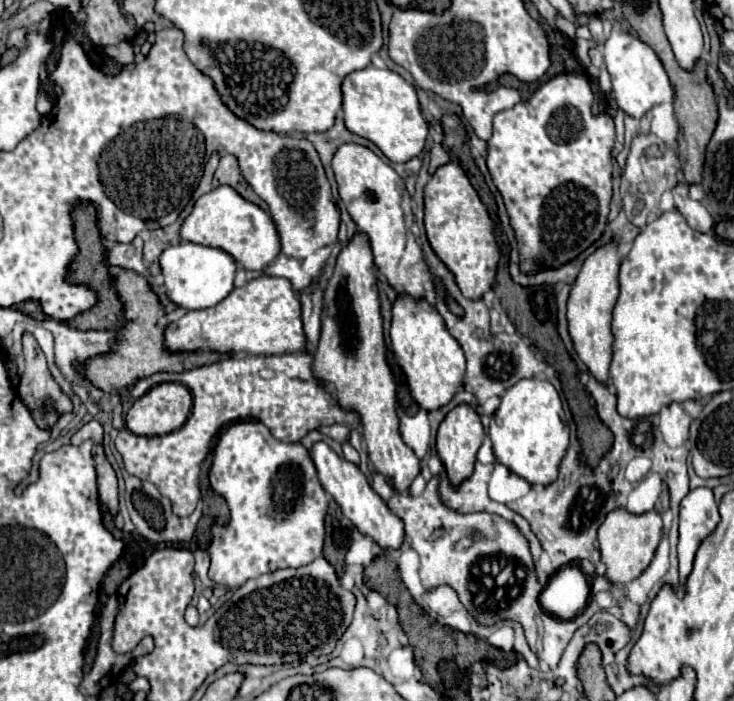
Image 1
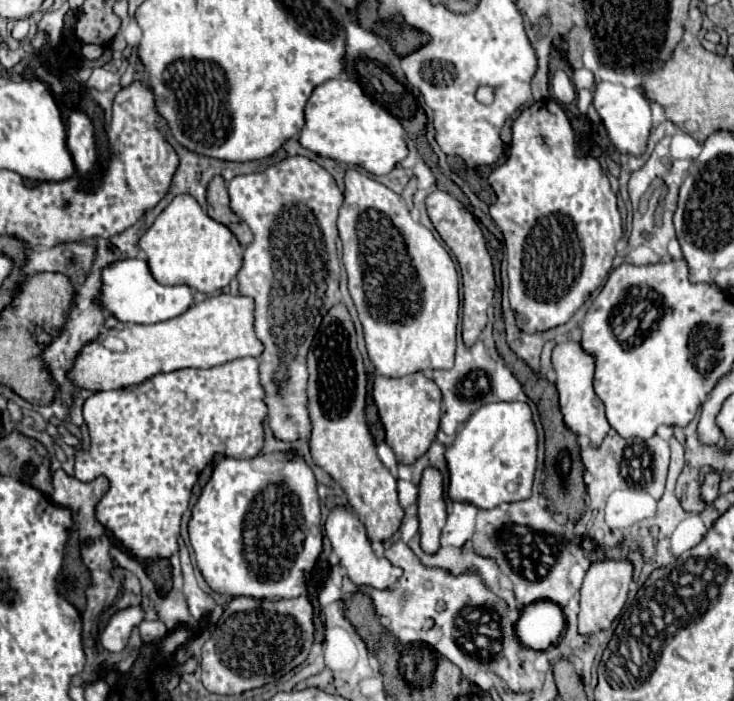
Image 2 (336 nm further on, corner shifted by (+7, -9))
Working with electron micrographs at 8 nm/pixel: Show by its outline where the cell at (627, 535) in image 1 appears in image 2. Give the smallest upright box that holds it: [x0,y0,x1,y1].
[579,561,633,635]

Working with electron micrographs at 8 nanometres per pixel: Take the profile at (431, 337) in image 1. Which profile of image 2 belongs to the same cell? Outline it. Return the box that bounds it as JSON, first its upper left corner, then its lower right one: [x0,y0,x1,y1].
[371,373,441,465]

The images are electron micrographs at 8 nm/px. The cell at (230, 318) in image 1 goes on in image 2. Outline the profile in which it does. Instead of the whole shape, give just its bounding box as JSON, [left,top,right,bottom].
[67,293,263,391]

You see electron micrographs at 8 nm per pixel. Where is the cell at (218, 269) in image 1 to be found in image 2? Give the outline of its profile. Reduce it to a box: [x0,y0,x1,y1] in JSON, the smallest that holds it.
[95,259,193,323]

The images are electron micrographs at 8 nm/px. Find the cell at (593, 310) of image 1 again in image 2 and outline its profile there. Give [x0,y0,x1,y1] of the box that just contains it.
[553,343,609,447]

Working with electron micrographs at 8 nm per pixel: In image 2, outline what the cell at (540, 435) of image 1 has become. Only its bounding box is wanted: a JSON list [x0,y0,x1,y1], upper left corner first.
[445,401,537,509]

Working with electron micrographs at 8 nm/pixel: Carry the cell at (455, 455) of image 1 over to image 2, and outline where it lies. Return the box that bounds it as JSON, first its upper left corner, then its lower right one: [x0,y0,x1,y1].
[417,467,447,553]

